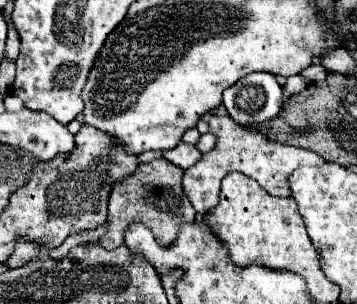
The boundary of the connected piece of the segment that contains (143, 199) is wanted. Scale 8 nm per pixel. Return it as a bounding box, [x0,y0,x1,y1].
[99,157,195,249]

